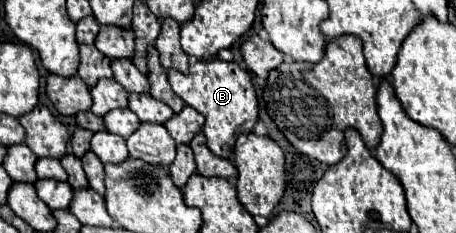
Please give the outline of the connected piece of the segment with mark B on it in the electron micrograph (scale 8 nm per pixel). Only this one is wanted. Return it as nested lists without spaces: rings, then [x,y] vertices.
[[[200,59],[190,65],[190,73],[184,75],[180,71],[168,71],[168,81],[174,93],[198,113],[206,117],[204,135],[208,149],[218,157],[230,157],[234,151],[236,137],[240,133],[250,133],[254,129],[258,117],[258,99],[252,87],[252,77],[248,71],[238,67],[236,63],[228,63],[222,59]]]

